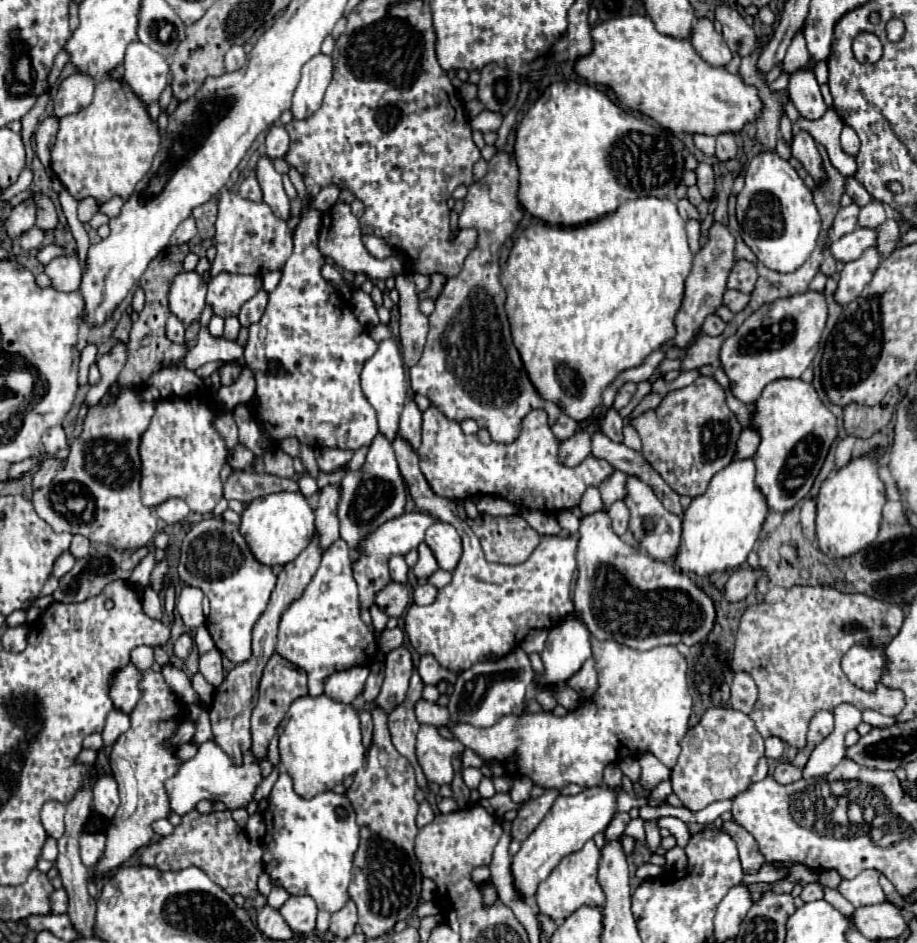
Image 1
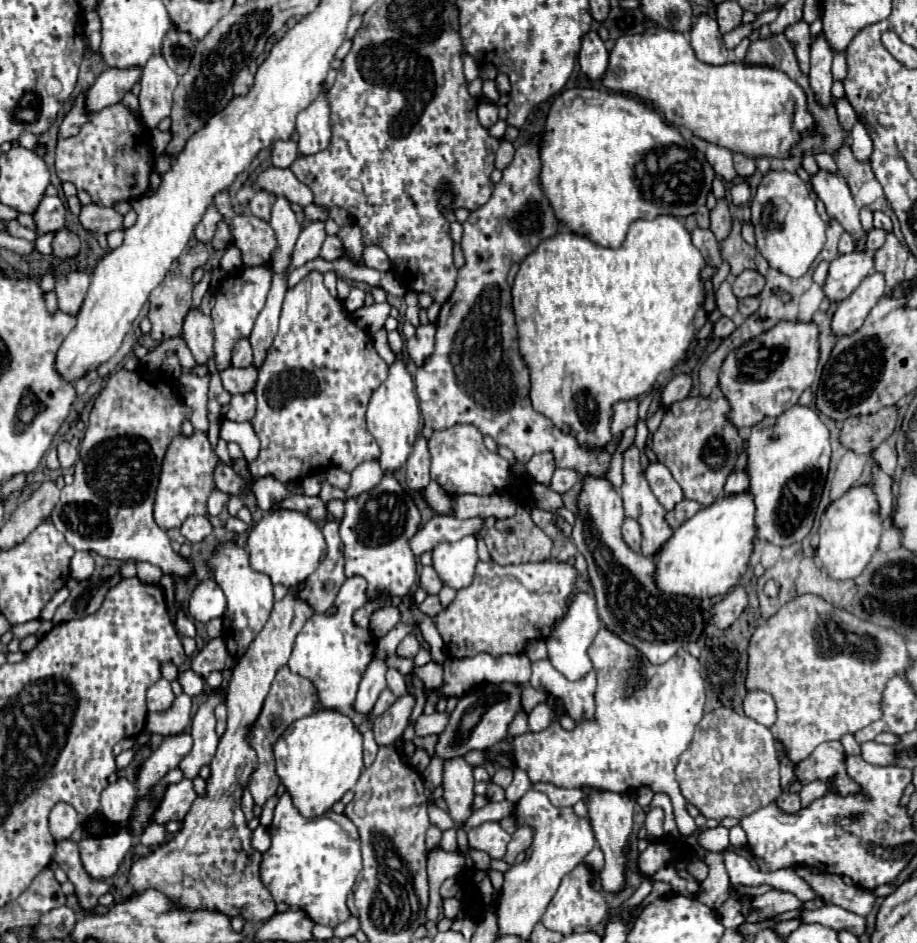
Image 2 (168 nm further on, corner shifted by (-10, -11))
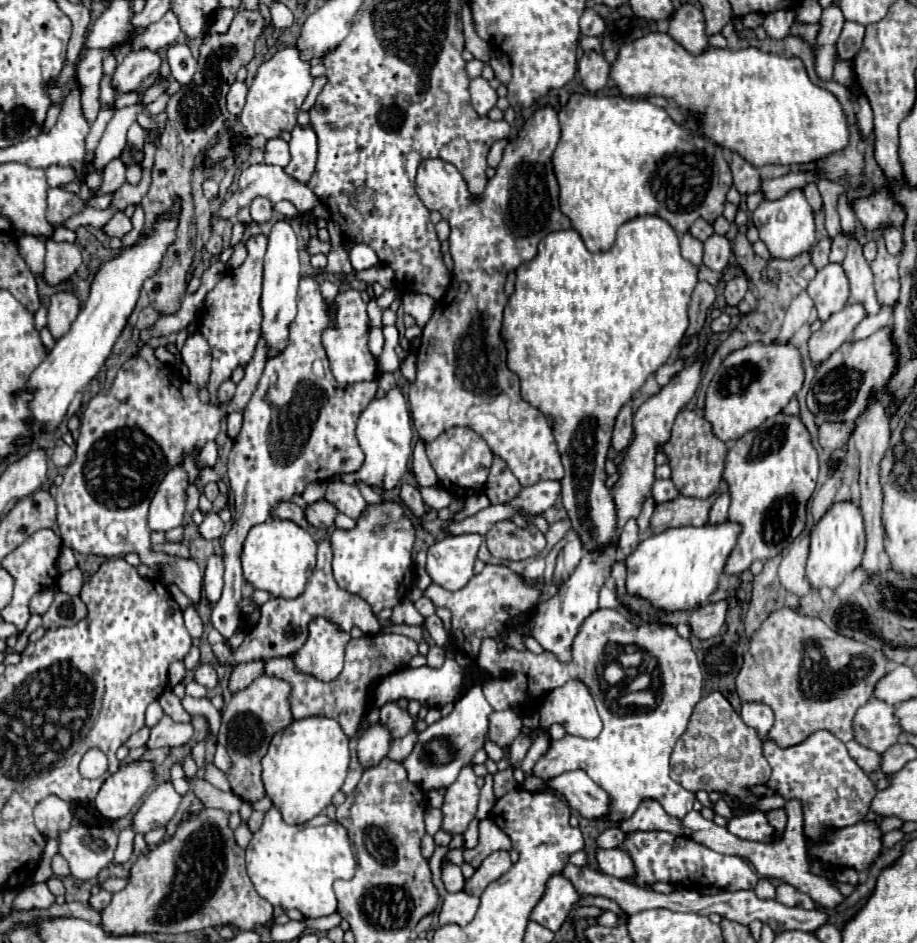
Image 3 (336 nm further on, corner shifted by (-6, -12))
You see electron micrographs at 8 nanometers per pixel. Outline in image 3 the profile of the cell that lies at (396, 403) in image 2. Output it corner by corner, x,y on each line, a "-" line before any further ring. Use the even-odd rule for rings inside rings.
394,386
386,396
382,398
374,398
366,410
360,414
358,420
358,428
356,428
356,436
360,442
360,448
366,454
364,466
360,468
360,472
354,474
340,474
338,480
346,482
346,484
354,484
354,482
366,482
370,486
378,486
384,490
392,490
400,478
406,474
408,470
408,462
412,456
412,418
410,418
410,408
408,402
402,394
402,390
398,386

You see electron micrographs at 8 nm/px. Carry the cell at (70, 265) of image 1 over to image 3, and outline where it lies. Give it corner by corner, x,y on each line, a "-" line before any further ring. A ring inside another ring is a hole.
74,292
52,294
48,306
48,328
56,340
64,336
64,332
68,332
70,324
78,316
78,310
80,310
80,300
76,298

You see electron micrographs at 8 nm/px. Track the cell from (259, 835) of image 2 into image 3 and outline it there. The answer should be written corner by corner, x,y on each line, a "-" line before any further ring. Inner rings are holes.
240,824
240,826
234,830
234,834
236,834
236,842
240,844
240,848
246,848
246,846
250,844
250,840
252,840
252,832
250,832
248,824

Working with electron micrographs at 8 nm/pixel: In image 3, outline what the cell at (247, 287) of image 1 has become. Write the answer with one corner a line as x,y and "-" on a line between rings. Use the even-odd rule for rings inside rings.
256,234
246,240
248,258
242,266
230,270
208,294
198,316
198,330
206,336
210,350
212,350
212,372
208,380
210,402
218,404
216,390
218,386
230,378
236,366
246,366
252,358
256,348
256,340
260,336
262,326
262,308
260,308
260,294
262,294
262,264
266,254
266,236

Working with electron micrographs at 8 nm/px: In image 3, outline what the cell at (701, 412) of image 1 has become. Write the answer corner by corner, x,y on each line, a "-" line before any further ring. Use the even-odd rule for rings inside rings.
684,408
678,412
676,422
672,426
670,440
660,446
660,452
664,452
670,460
672,468
672,482
678,488
682,496
692,498
708,498
722,478
724,466
726,466
726,454
728,446
720,438
714,436
710,422
702,416
702,412

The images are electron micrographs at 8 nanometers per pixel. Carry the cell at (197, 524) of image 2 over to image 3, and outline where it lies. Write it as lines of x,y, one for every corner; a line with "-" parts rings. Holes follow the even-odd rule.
208,512
208,514
204,514
204,520
198,526
198,532
200,532
202,538
214,540
214,538
220,538
224,534
224,524
222,524
222,520
220,520
218,514

